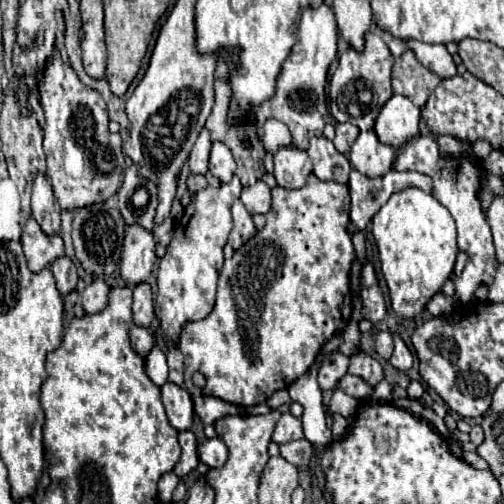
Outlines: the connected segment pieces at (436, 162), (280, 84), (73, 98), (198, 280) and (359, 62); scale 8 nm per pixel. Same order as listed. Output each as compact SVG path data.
M420 134L420 136L408 140L400 148L392 168L400 170L400 172L406 170L406 172L420 172L420 174L430 176L432 178L432 196L442 206L446 206L450 210L452 218L456 220L458 248L468 254L468 262L464 266L462 276L454 278L456 298L460 302L468 302L478 286L482 286L482 284L492 286L496 270L498 270L498 262L496 262L492 232L490 232L490 226L488 226L486 218L482 216L482 208L480 208L480 190L482 190L482 182L484 182L484 174L486 174L482 162L472 156L462 156L456 160L454 160L454 156L440 156L436 138Z
M326 4L314 10L306 8L298 24L298 36L300 36L300 42L292 48L288 60L282 64L282 72L276 82L274 98L264 102L258 108L256 116L260 118L260 122L264 122L266 118L276 118L284 122L292 134L296 148L306 150L308 140L312 136L322 136L322 128L328 122L324 86L326 86L328 66L336 58L336 36L338 36L336 18L334 18L332 8Z
M54 50L40 78L40 104L46 116L44 152L48 158L48 176L60 208L74 212L106 202L122 184L122 140L120 134L108 132L108 114L102 96L78 80L76 72L62 62L58 50Z
M238 176L232 178L232 182L228 184L220 184L220 188L212 188L208 186L206 190L196 194L196 200L184 210L182 218L176 222L174 228L174 236L172 242L166 248L164 258L160 260L160 268L158 268L158 290L156 290L156 316L160 322L160 338L162 342L168 346L168 342L172 342L172 338L176 338L176 346L178 346L178 338L180 338L180 330L184 330L184 326L188 322L198 322L204 320L214 306L214 298L216 298L216 282L218 282L218 274L222 270L222 248L228 240L228 234L232 230L232 218L230 218L230 206L234 204L234 200L240 198L242 192L242 184L238 180Z
M368 32L364 40L364 50L354 50L352 46L344 50L338 58L338 68L330 80L330 112L338 122L350 122L358 126L362 132L374 126L380 108L392 96L390 72L394 58L386 46L386 42L376 34Z

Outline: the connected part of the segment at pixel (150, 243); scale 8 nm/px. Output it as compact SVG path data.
M130 226L126 228L126 238L124 238L124 252L122 252L122 262L120 262L120 276L126 286L136 286L140 282L146 282L156 254L154 254L154 236L146 232L140 226Z

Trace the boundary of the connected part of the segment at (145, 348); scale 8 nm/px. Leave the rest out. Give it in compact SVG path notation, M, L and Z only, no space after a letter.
M134 326L134 328L130 330L130 344L132 344L132 350L134 350L138 356L146 358L146 356L150 354L152 346L154 346L154 338L152 338L152 334L150 334L146 328Z

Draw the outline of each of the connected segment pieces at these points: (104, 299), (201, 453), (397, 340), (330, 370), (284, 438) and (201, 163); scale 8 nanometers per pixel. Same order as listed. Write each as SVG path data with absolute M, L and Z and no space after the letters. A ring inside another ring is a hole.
M94 280L90 282L84 292L82 292L82 306L86 314L98 314L100 310L104 310L104 306L108 306L108 294L110 294L110 286L104 280Z
M220 438L204 440L198 444L198 458L208 466L208 468L220 468L226 458L228 458L228 448Z
M394 334L394 346L396 348L394 348L394 354L390 358L390 364L402 372L408 372L412 368L412 354L398 334Z
M336 352L336 354L328 354L328 358L324 358L320 372L318 372L318 384L322 390L334 390L336 384L340 382L340 378L348 372L348 362L350 358Z
M282 412L276 428L274 428L274 434L272 434L272 440L276 444L286 444L286 442L292 442L292 440L300 440L304 438L302 434L302 422L300 418L288 414L288 412Z
M204 128L192 148L192 154L188 158L188 172L190 174L206 174L208 172L208 154L210 154L210 134Z

